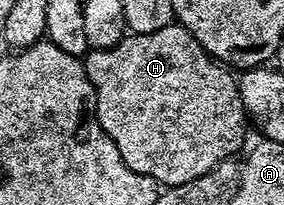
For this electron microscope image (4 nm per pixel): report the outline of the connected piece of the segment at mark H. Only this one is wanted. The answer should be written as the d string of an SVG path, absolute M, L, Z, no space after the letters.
M171 24L149 34L129 33L116 46L110 47L108 50L89 49L84 54L82 61L88 73L90 84L96 93L96 119L98 120L98 124L106 132L106 136L110 136L110 140L114 140L118 152L122 156L122 160L134 172L150 176L164 188L181 186L190 180L198 180L198 176L210 172L210 168L214 168L217 162L229 161L229 159L236 156L236 153L239 152L240 145L244 142L246 115L237 86L237 75L227 65L213 60L202 48L202 44L198 44L198 40L194 40L194 36L186 27L179 24Z

